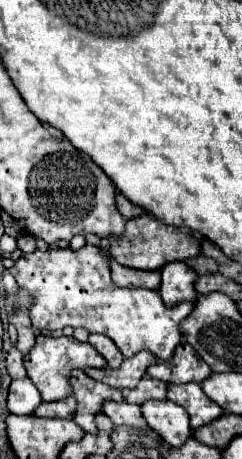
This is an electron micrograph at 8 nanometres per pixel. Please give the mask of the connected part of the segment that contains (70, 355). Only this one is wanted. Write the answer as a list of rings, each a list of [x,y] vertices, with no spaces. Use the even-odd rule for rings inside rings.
[[[36,336],[36,344],[34,348],[24,356],[24,366],[28,372],[28,378],[32,380],[32,384],[38,388],[40,396],[44,402],[54,402],[60,398],[68,398],[72,394],[70,388],[70,372],[74,368],[106,368],[108,364],[104,362],[104,358],[100,358],[100,354],[88,344],[88,342],[78,342],[74,338],[52,338],[52,336]]]

